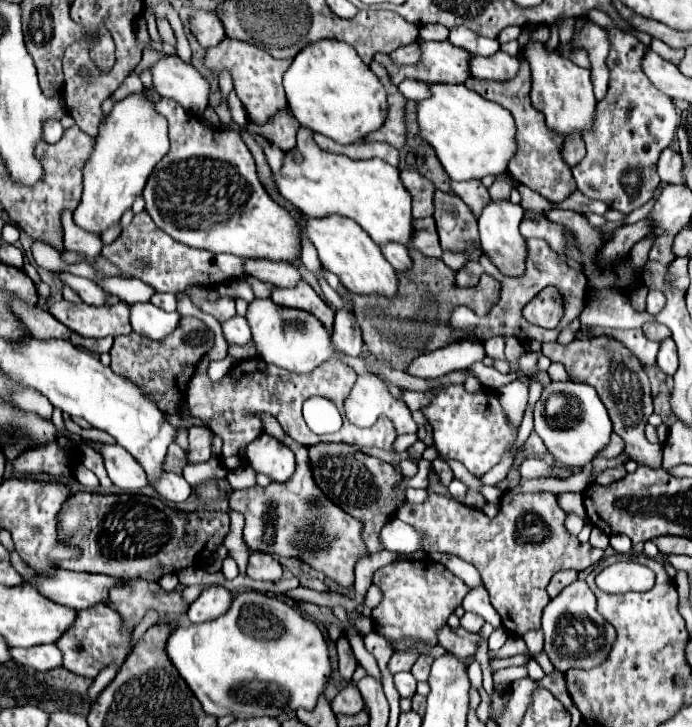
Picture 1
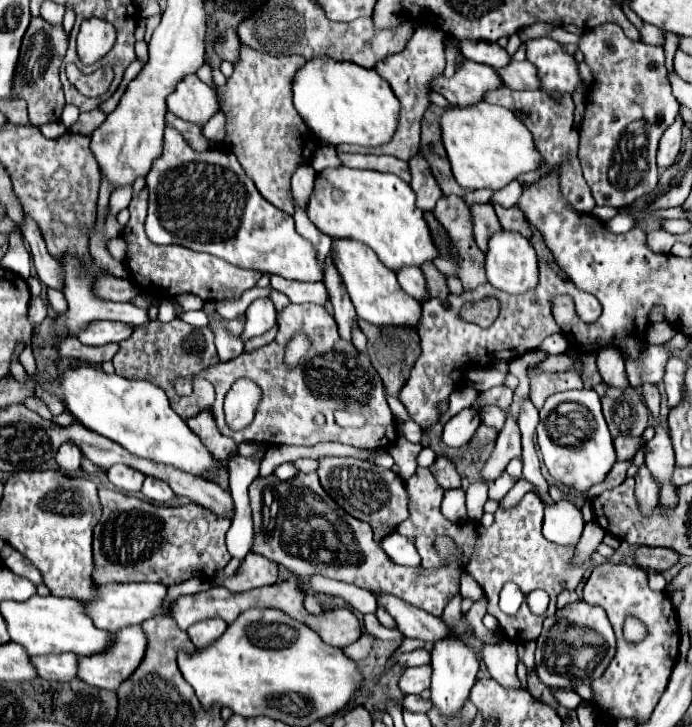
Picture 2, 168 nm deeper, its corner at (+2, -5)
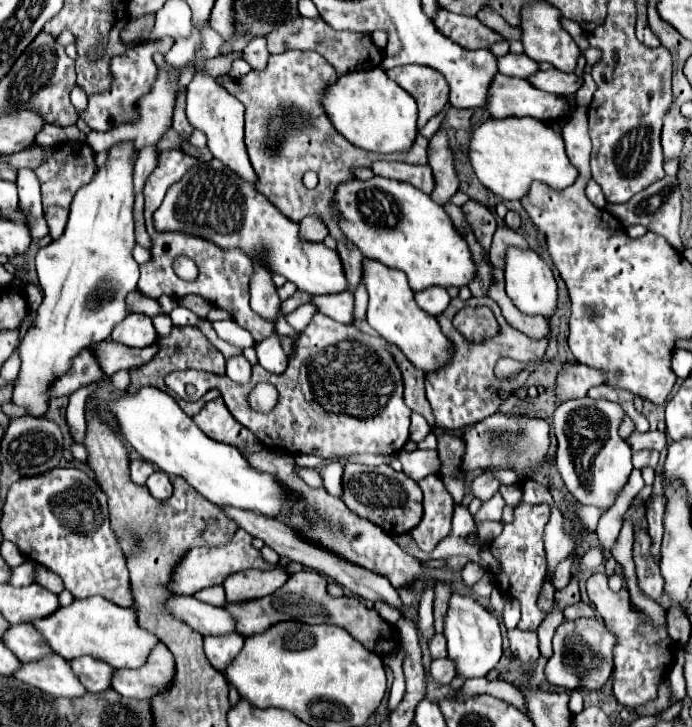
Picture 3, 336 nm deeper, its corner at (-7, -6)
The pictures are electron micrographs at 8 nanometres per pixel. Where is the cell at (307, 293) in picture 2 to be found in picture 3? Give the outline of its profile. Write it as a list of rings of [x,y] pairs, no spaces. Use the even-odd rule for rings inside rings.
[[[349,292],[311,296],[311,304],[315,304],[319,312],[323,312],[325,316],[331,316],[337,322],[343,322],[343,324],[353,322],[353,296]]]

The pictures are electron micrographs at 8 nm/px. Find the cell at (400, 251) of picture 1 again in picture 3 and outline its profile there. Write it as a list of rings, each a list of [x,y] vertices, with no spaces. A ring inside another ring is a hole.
[[[425,288],[425,292],[415,292],[417,304],[429,312],[431,316],[439,316],[447,304],[449,304],[449,294],[445,288]]]

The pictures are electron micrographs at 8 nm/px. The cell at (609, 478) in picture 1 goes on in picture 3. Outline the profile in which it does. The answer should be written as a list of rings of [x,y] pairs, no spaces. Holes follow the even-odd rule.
[[[641,450],[633,454],[633,466],[639,470],[645,466],[657,468],[657,460],[659,460],[659,452],[653,452],[653,450]]]

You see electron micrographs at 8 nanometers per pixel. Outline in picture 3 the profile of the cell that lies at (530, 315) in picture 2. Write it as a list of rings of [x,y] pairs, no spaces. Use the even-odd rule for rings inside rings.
[[[487,296],[469,298],[467,302],[463,302],[461,298],[453,298],[449,302],[449,308],[441,316],[437,316],[437,322],[439,322],[443,334],[447,336],[447,340],[453,344],[453,352],[451,352],[451,360],[445,366],[437,368],[435,372],[425,374],[425,390],[427,390],[427,400],[429,400],[433,416],[435,416],[435,426],[443,428],[443,430],[457,430],[461,426],[475,424],[475,422],[481,422],[483,418],[491,416],[493,412],[497,412],[497,406],[505,398],[509,398],[517,388],[521,388],[525,384],[525,380],[529,378],[529,374],[523,370],[511,382],[503,382],[495,376],[495,362],[499,358],[513,358],[517,362],[537,360],[547,350],[549,338],[551,338],[551,332],[549,332],[541,340],[529,340],[529,336],[525,336],[523,332],[517,332],[515,328],[511,328],[505,322],[497,302],[493,302]],[[465,306],[489,306],[495,312],[495,318],[499,322],[499,334],[495,338],[485,338],[483,342],[471,342],[463,334],[459,334],[453,328],[451,320]]]

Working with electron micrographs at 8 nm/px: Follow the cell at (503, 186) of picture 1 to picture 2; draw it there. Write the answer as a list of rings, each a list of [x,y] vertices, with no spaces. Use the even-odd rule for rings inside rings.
[[[494,205],[494,209],[496,209],[496,215],[498,215],[498,219],[500,219],[500,223],[502,223],[502,227],[506,231],[516,231],[516,233],[520,233],[524,237],[530,237],[528,221],[524,221],[524,215],[516,207],[504,209],[500,205]]]

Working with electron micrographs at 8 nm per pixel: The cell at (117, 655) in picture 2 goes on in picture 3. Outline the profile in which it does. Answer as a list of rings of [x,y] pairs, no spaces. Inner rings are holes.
[[[157,644],[149,654],[149,660],[137,670],[115,670],[111,688],[125,698],[147,700],[155,692],[163,692],[173,680],[173,654],[165,644]]]

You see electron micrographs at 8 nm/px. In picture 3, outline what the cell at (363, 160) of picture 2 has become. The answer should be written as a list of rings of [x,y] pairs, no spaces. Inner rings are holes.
[[[373,162],[371,170],[383,178],[409,182],[415,188],[423,190],[425,194],[429,194],[433,190],[433,174],[431,174],[429,166],[407,164],[407,162]]]

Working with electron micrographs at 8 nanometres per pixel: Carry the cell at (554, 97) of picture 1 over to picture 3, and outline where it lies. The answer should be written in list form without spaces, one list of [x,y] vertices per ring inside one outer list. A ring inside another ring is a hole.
[[[537,2],[537,4],[525,4],[523,12],[521,12],[521,28],[523,28],[523,46],[525,46],[525,54],[537,62],[549,62],[551,66],[555,66],[561,72],[575,72],[577,66],[577,58],[581,56],[579,46],[575,44],[575,40],[561,28],[559,24],[559,16],[561,12],[553,6],[549,6],[547,2]]]

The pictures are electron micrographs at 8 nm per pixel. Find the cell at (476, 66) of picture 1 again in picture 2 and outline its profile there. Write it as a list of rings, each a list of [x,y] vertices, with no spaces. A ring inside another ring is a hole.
[[[510,61],[508,67],[498,69],[498,75],[504,87],[524,91],[524,89],[540,89],[540,79],[536,75],[536,67],[530,61]]]

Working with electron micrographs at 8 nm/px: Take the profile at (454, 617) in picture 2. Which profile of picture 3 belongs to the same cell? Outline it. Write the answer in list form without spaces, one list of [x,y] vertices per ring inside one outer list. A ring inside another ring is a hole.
[[[469,562],[465,568],[463,568],[463,572],[461,572],[461,576],[463,576],[463,582],[471,588],[477,580],[481,580],[481,576],[485,574],[485,568],[481,568],[479,564],[473,564],[473,562]]]

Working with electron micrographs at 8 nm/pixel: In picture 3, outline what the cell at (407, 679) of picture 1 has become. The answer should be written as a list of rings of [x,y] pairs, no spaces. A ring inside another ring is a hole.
[[[441,658],[441,660],[433,660],[431,668],[429,668],[429,676],[439,684],[449,684],[455,678],[455,664],[449,658]]]

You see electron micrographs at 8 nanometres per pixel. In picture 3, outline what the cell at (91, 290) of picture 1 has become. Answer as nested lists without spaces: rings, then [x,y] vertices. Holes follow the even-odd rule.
[[[29,168],[19,170],[17,188],[19,188],[19,200],[21,200],[23,212],[33,218],[41,218],[43,216],[41,194],[39,194],[39,180],[37,180],[35,172]]]

